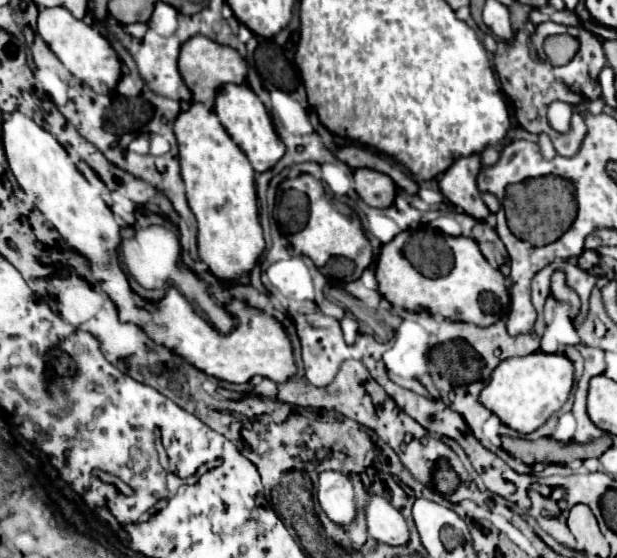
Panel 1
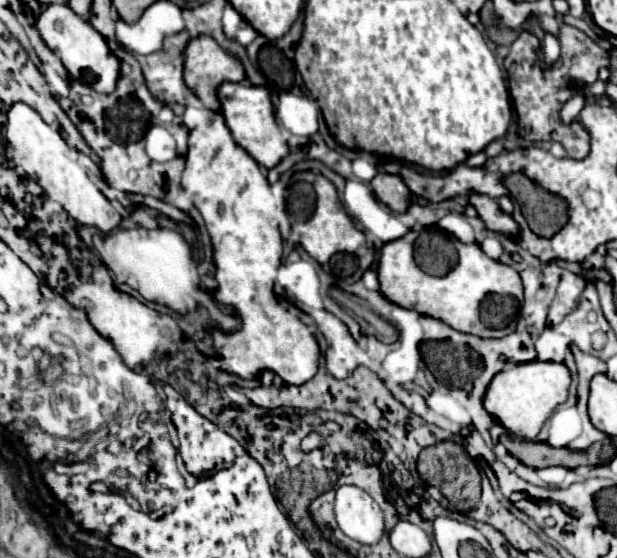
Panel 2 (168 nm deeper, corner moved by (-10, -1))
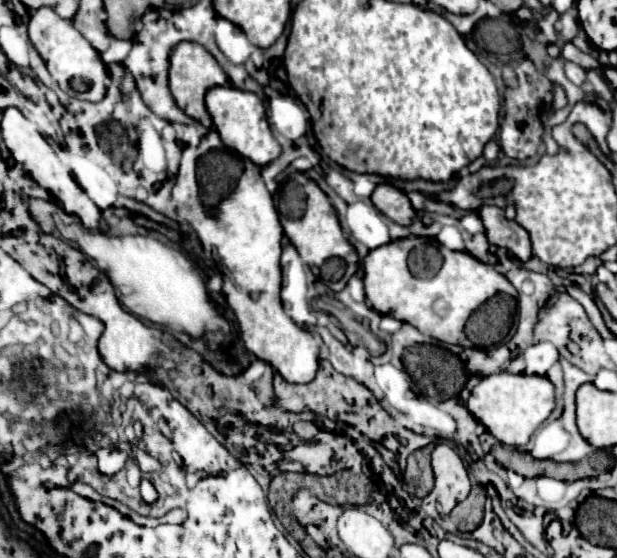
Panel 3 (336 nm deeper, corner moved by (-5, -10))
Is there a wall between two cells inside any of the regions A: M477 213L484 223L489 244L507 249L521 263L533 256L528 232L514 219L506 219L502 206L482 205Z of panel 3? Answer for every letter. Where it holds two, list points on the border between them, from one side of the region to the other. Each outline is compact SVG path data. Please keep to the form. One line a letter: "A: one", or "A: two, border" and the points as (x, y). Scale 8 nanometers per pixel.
A: one

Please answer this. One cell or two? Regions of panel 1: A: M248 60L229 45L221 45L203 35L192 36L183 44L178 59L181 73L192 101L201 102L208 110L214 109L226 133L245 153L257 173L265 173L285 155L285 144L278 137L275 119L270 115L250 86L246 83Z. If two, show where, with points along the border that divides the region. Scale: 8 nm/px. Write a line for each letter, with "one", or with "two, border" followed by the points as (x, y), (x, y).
A: two, border (245, 83), (225, 83), (215, 94), (214, 108)

